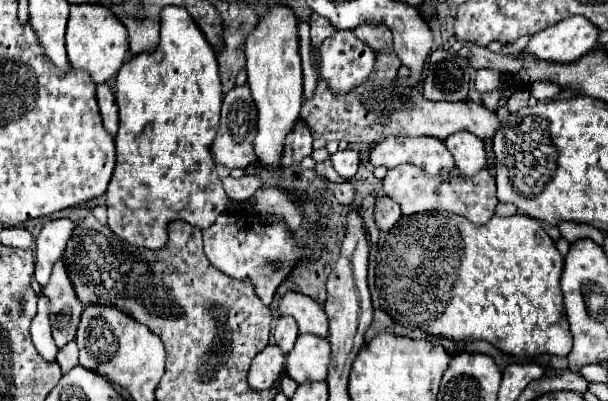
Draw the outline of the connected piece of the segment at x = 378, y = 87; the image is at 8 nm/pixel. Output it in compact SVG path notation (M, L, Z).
M363 24L357 26L355 34L361 38L367 46L373 46L377 50L377 74L361 90L353 90L353 94L345 94L341 98L339 94L333 94L325 82L317 82L317 90L311 100L303 100L301 118L307 122L311 134L315 140L349 140L351 144L373 144L377 140L383 140L385 136L435 136L435 138L447 138L455 132L467 130L475 134L477 138L493 140L497 130L501 128L501 120L495 112L487 110L481 104L475 104L471 100L465 102L429 102L423 98L421 90L413 90L407 86L393 86L393 80L397 78L397 70L401 66L399 58L393 54L391 44L391 30L387 34L379 34L381 28L387 26L373 26Z

